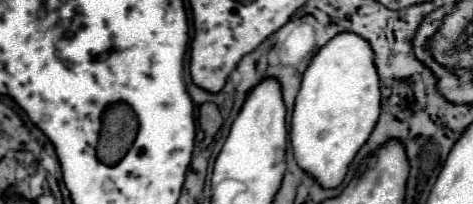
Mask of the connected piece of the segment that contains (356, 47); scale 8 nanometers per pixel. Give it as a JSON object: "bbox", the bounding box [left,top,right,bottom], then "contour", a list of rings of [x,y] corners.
{"bbox":[291,32,379,188],"contour":[[[345,32],[337,34],[315,54],[303,76],[301,90],[295,100],[295,112],[291,118],[291,146],[299,168],[307,176],[315,178],[321,188],[337,188],[345,180],[353,158],[369,140],[379,120],[379,102],[379,76],[377,70],[373,70],[373,50],[369,50],[369,42],[357,38],[357,34]]]}

